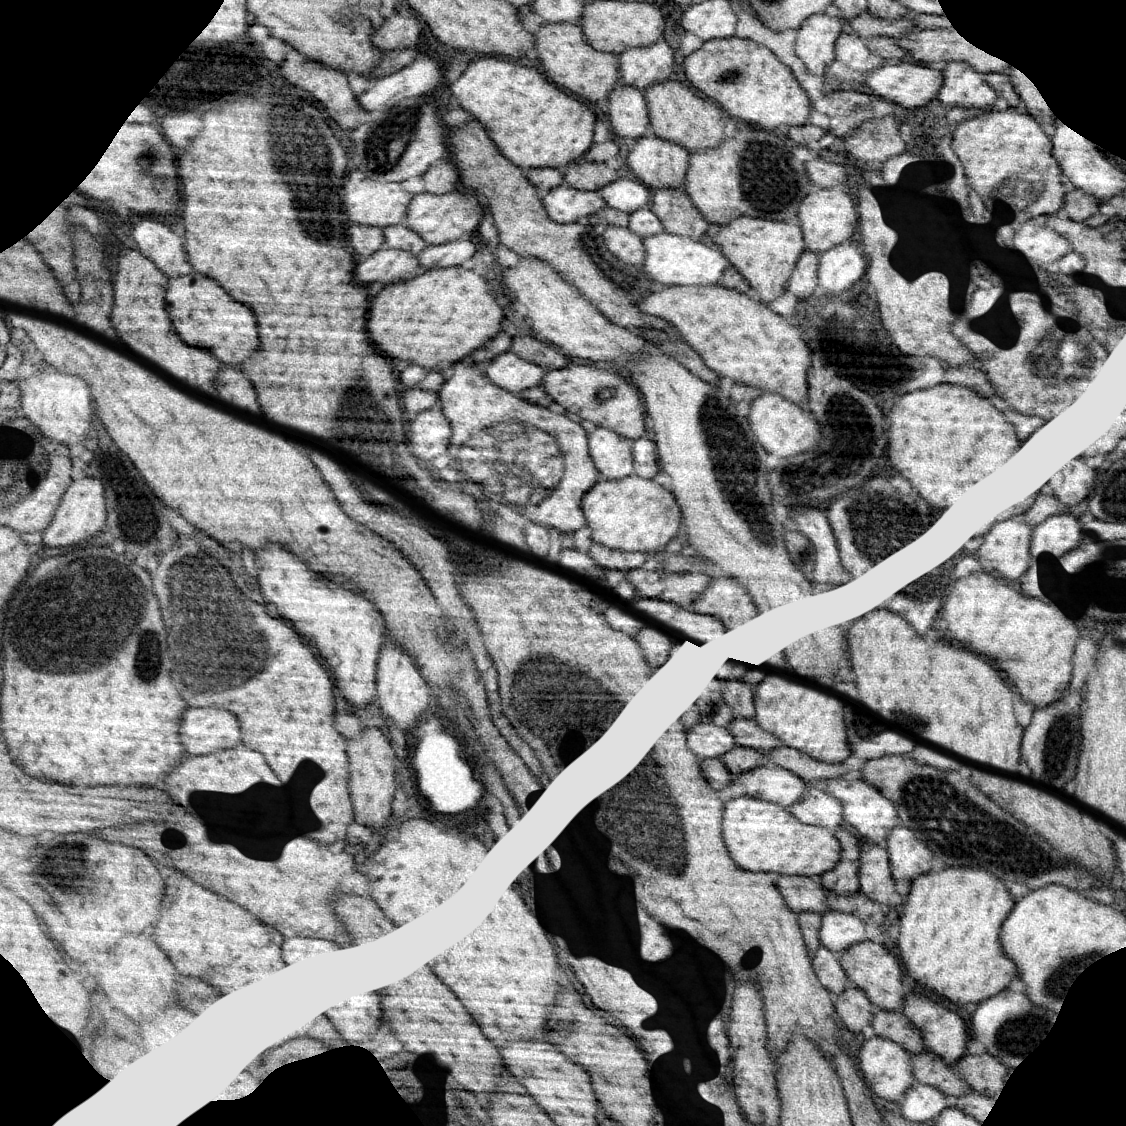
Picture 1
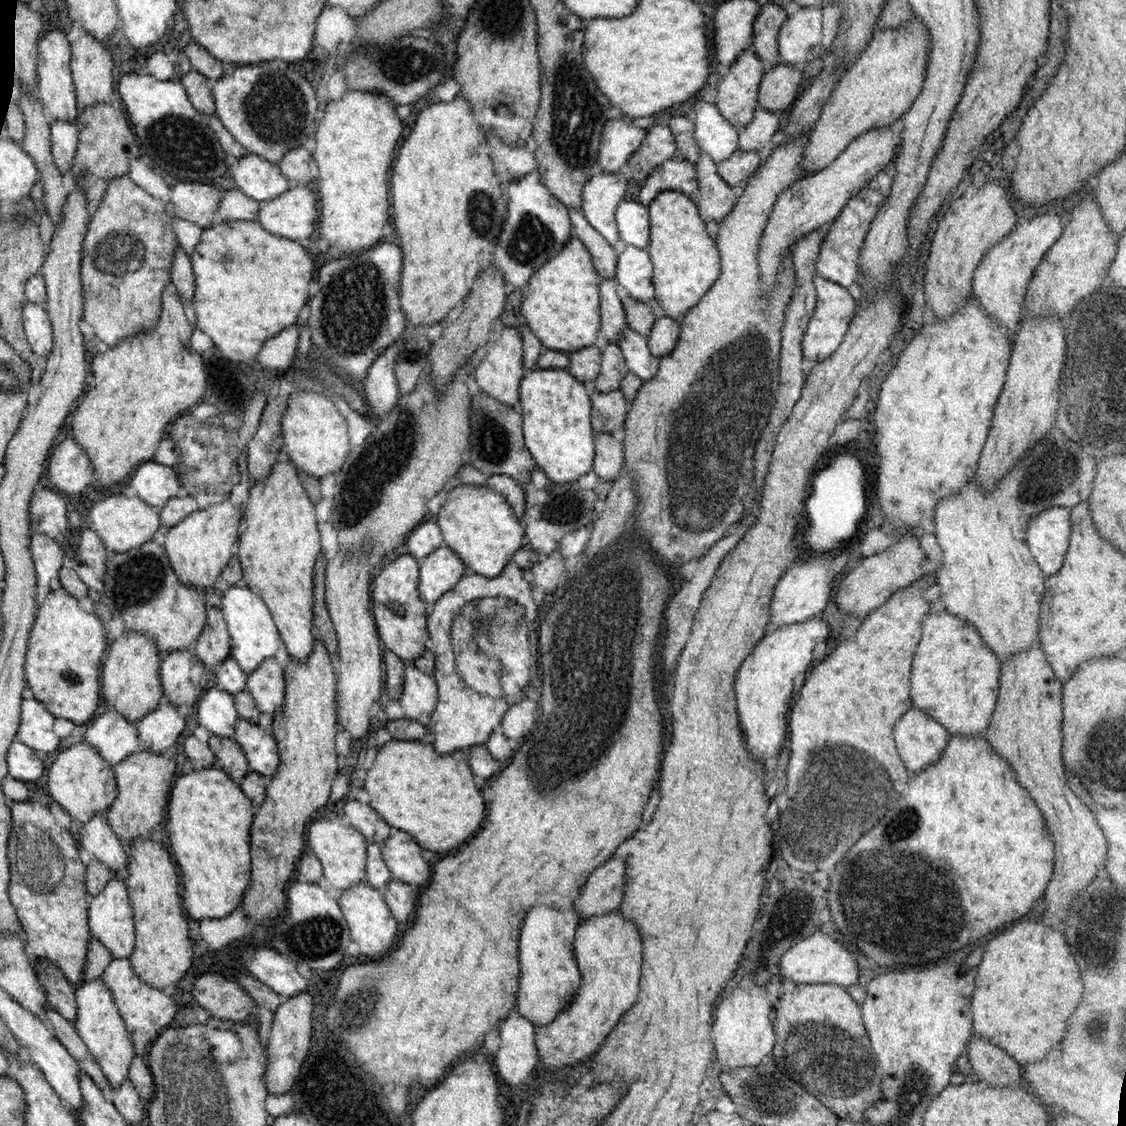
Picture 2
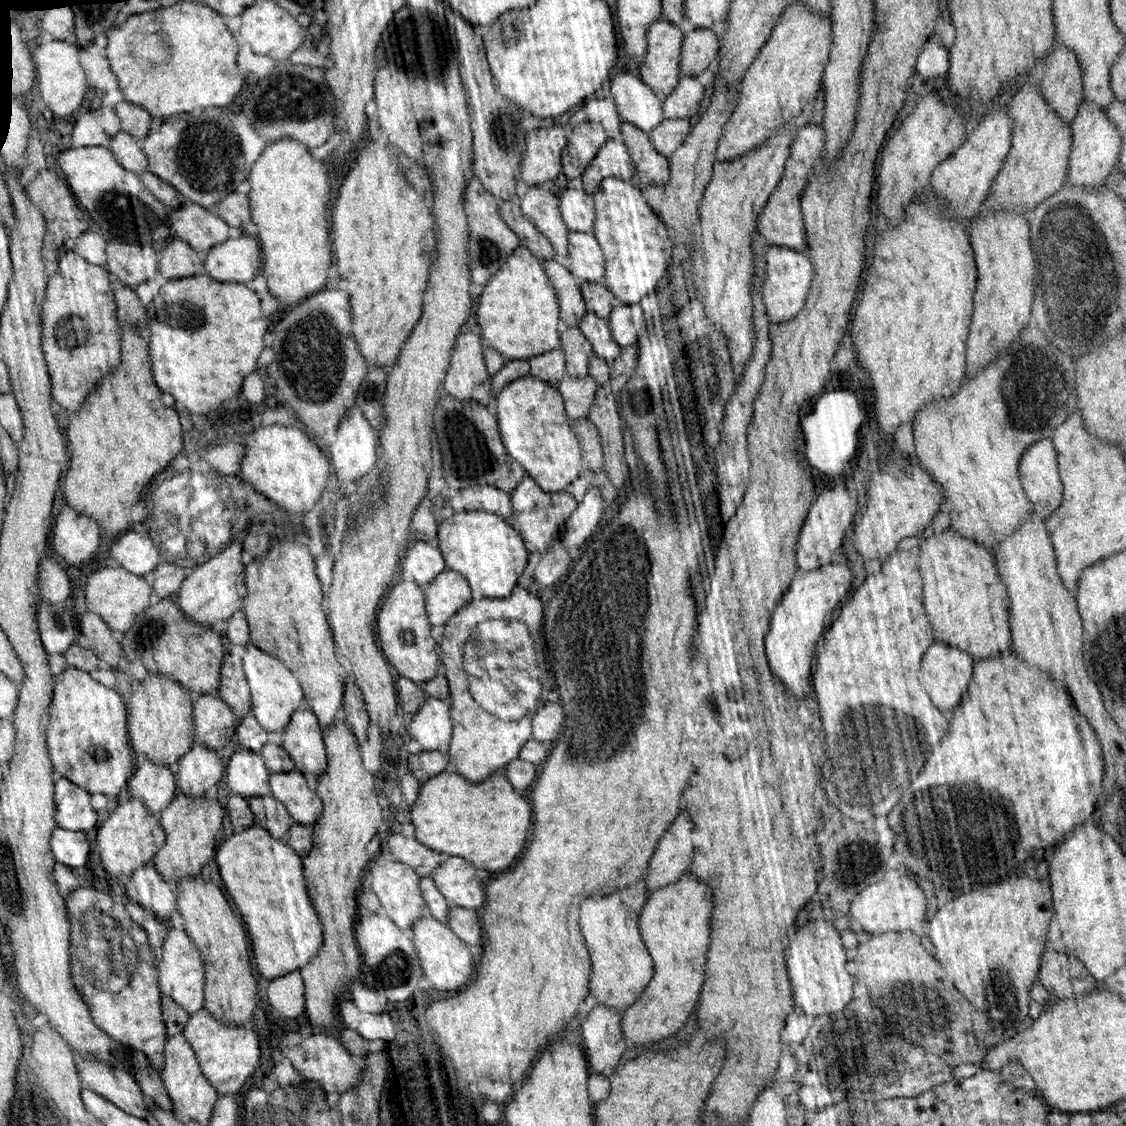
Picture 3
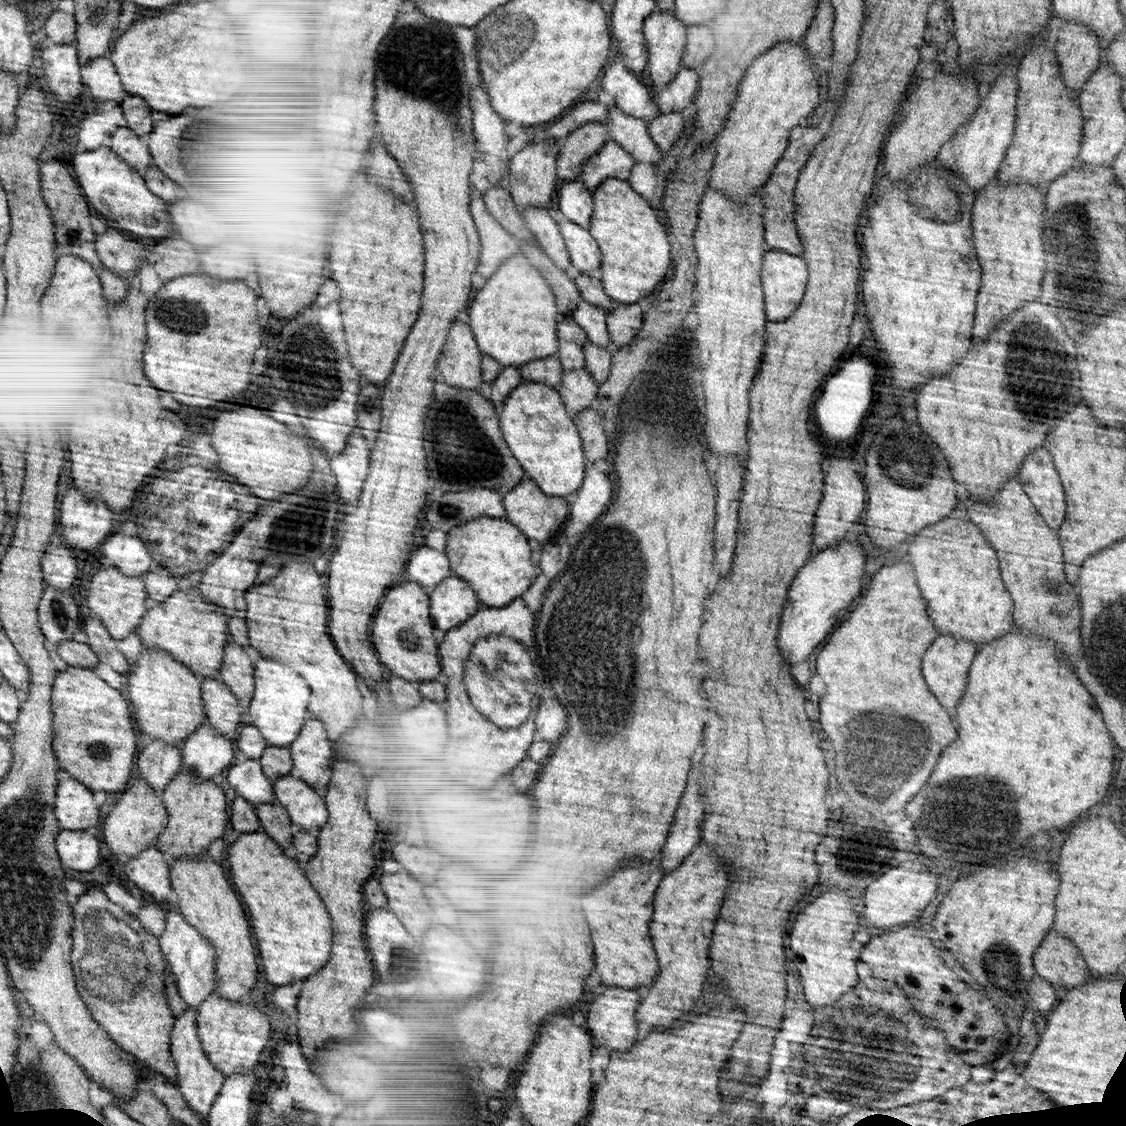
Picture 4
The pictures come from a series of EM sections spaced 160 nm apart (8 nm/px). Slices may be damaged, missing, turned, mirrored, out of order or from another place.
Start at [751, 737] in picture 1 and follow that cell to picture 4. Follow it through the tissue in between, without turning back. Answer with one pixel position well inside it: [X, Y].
[567, 296]

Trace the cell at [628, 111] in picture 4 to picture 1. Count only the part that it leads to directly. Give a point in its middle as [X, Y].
[837, 931]

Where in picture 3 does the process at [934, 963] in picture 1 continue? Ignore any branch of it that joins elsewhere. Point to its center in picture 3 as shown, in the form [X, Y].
[547, 58]

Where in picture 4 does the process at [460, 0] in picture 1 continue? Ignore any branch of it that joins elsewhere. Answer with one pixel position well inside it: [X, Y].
[206, 898]

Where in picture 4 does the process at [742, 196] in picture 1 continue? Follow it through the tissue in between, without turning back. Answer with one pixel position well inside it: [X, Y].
[193, 631]

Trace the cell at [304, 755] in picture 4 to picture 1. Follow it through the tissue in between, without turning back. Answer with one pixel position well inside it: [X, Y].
[627, 246]

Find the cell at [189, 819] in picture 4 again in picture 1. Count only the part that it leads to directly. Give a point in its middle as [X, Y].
[565, 57]

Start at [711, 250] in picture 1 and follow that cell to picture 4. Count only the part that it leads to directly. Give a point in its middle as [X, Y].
[279, 709]

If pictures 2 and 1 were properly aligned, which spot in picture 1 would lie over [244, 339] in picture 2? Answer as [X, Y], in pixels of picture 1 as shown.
[912, 411]

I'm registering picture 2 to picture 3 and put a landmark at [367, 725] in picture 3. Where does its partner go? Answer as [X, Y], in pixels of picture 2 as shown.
[344, 692]

